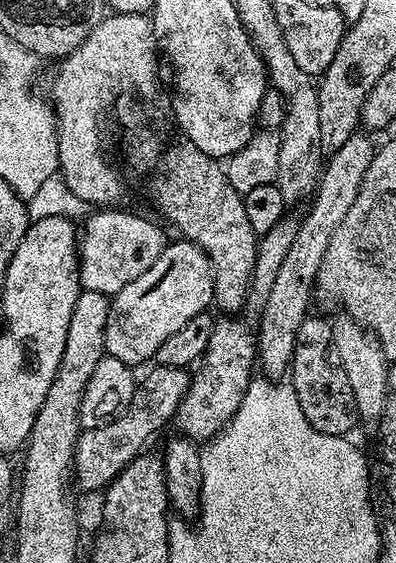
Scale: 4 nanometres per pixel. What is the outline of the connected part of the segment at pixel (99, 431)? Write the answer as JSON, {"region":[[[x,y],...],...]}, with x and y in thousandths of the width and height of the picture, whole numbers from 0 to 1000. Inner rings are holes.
{"region":[[[386,648],[366,671],[346,680],[338,703],[318,728],[280,750],[258,755],[255,760],[210,762],[192,785],[192,860],[222,874],[255,872],[285,854],[351,808],[371,792],[369,785],[424,748],[442,741],[449,718],[457,716],[460,703],[470,700],[482,686],[482,663],[462,650],[409,650]]]}

